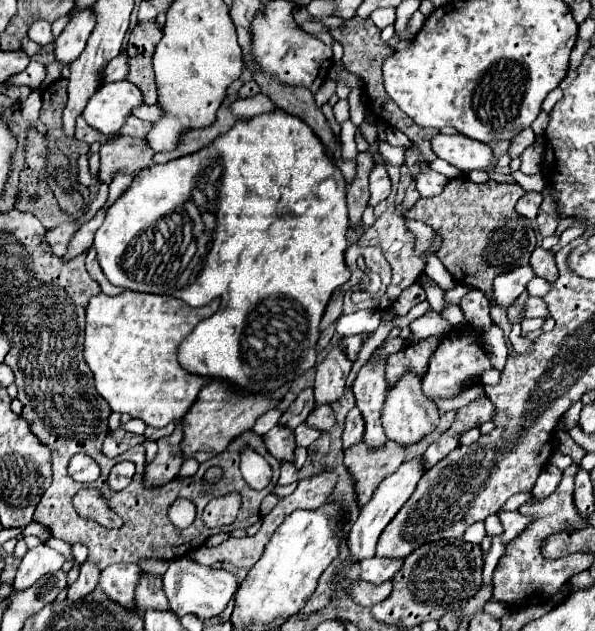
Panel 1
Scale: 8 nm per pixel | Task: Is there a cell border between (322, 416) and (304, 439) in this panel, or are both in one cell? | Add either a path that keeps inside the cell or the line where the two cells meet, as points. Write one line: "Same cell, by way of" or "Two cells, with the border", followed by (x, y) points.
Two cells, with the border (305, 422), (312, 428), (318, 429), (322, 432)

